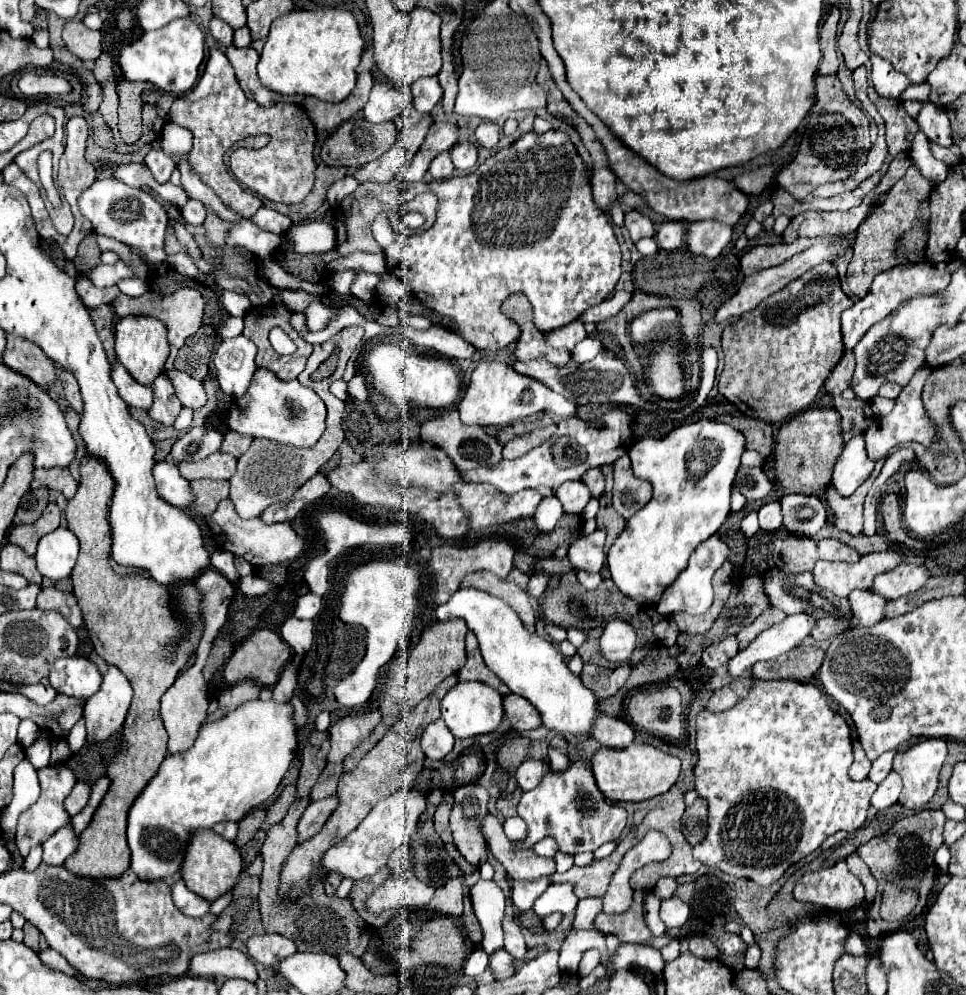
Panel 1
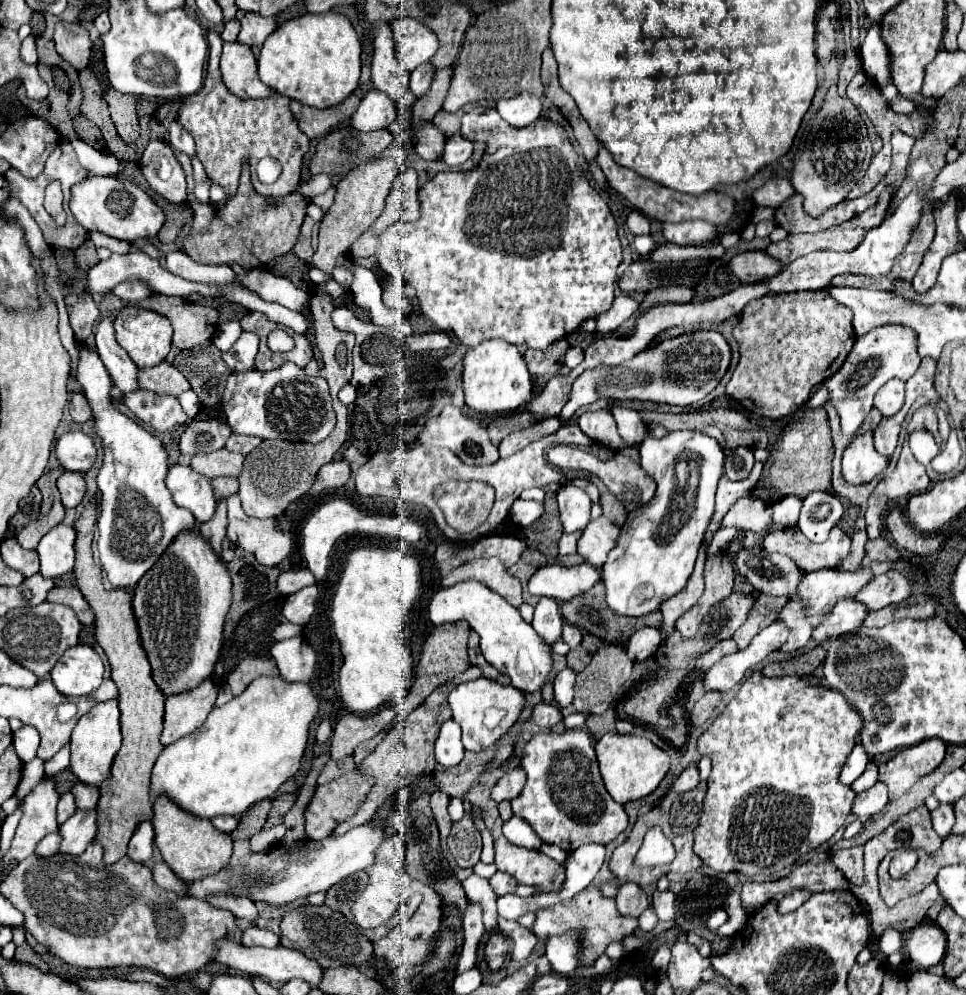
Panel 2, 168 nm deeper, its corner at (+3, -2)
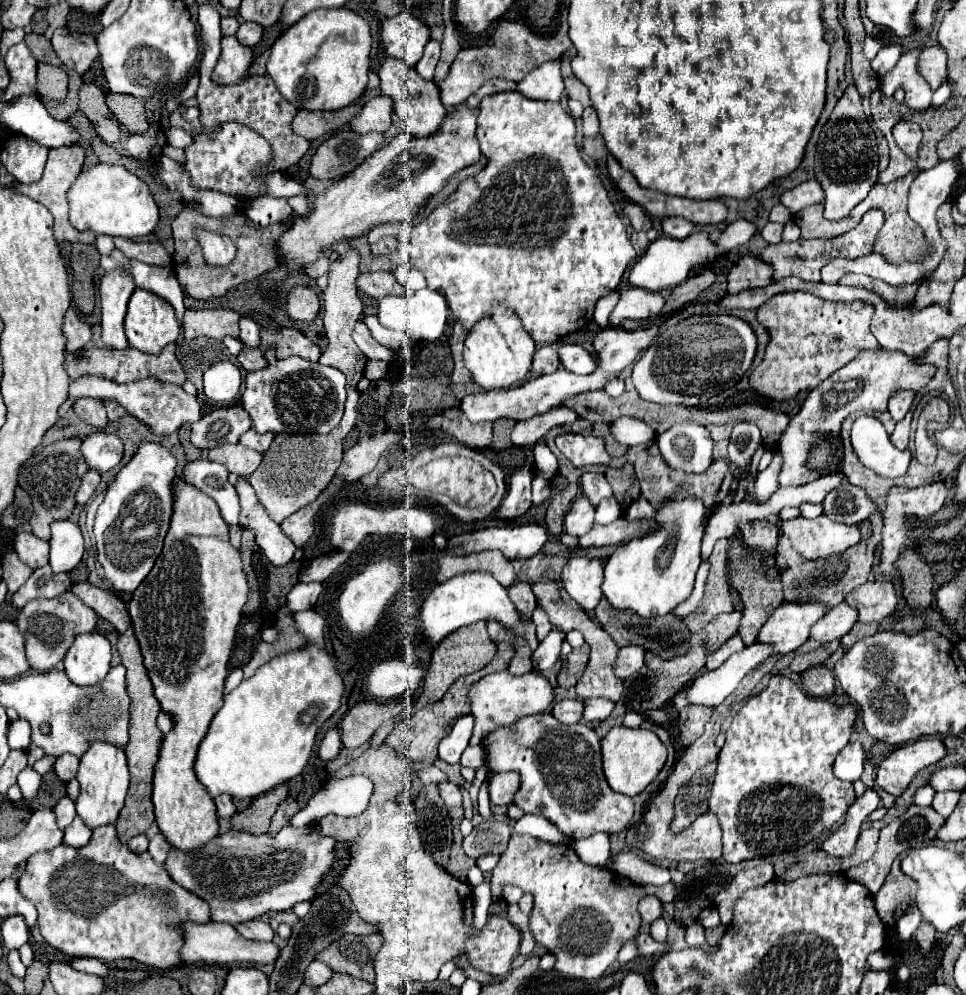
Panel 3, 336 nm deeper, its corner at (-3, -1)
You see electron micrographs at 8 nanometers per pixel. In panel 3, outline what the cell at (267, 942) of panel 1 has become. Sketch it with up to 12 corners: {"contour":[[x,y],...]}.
{"contour":[[262,920],[244,922],[236,930],[250,940],[272,940],[274,930]]}

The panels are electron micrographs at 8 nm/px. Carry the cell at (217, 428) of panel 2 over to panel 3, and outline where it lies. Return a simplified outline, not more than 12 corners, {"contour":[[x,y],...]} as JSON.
{"contour":[[240,404],[192,424],[200,450],[236,444],[252,420]]}

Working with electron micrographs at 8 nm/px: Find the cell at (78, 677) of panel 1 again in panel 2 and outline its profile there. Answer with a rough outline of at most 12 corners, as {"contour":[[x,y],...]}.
{"contour":[[88,645],[64,651],[50,677],[62,695],[100,687],[100,655]]}

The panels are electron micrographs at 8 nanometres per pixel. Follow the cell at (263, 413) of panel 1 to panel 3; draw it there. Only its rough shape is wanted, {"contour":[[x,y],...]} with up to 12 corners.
{"contour":[[298,356],[248,372],[260,434],[328,434],[346,376]]}

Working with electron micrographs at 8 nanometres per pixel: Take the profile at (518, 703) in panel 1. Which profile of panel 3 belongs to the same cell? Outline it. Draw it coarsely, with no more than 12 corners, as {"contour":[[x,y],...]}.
{"contour":[[582,700],[556,702],[552,714],[562,724],[578,724]]}

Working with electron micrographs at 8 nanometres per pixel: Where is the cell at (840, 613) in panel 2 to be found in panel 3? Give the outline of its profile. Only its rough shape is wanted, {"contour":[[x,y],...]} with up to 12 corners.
{"contour":[[846,602],[830,608],[812,626],[820,644],[840,640],[856,624]]}

